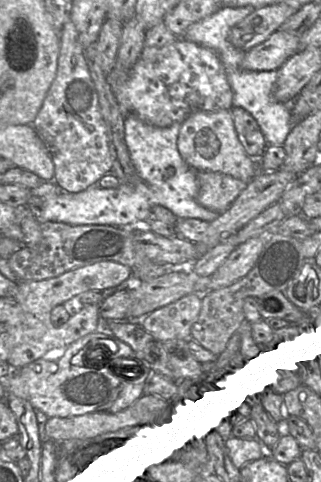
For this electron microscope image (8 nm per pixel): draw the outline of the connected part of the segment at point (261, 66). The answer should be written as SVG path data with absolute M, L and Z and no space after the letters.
M277 30L264 42L245 52L241 68L246 71L277 71L300 50L300 36Z

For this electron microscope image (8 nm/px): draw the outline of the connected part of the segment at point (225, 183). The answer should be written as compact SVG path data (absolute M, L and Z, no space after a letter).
M196 171L196 177L198 203L220 214L228 210L247 187L247 183L219 172Z

